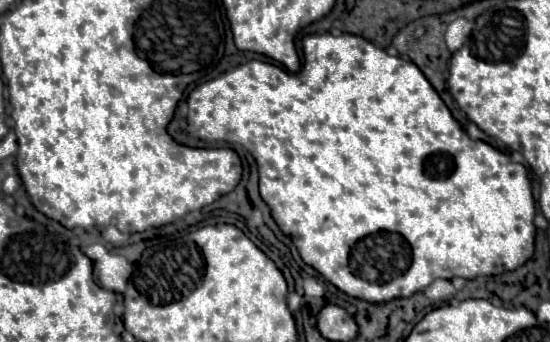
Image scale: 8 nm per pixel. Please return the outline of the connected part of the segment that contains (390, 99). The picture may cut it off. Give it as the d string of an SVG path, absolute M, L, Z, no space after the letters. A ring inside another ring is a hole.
M311 34L304 40L306 62L300 72L290 74L262 60L250 60L232 72L196 86L188 96L188 128L200 140L224 140L244 146L258 162L260 194L272 206L272 214L284 234L290 234L302 260L316 268L328 282L342 292L368 302L388 302L392 298L408 298L424 290L436 278L478 278L494 276L522 266L534 252L534 194L526 166L522 172L506 154L482 140L472 140L460 122L450 114L438 92L430 86L420 68L404 58L390 56L382 48L354 34Z

